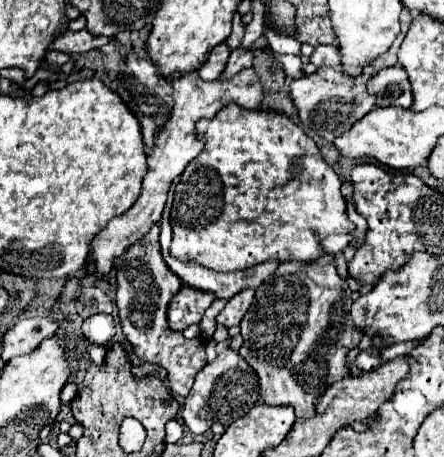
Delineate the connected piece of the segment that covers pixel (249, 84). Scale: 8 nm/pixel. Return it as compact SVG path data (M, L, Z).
M243 69L239 71L235 77L231 79L215 79L215 81L203 81L201 77L197 77L197 73L185 73L179 79L175 79L173 83L173 113L169 117L169 121L159 129L157 139L153 149L147 149L147 173L143 177L143 189L139 199L135 201L135 205L121 217L115 219L115 223L107 223L91 241L89 245L89 259L93 259L95 263L95 277L107 277L113 269L113 263L117 257L121 257L125 253L125 249L129 249L129 245L137 243L145 233L149 233L149 229L161 221L161 213L167 201L167 191L173 183L173 179L179 177L187 163L193 161L201 151L203 151L203 143L195 139L195 123L201 117L213 117L221 107L229 105L229 103L237 103L241 107L247 109L261 109L261 101L263 101L263 85L257 79L253 69Z

